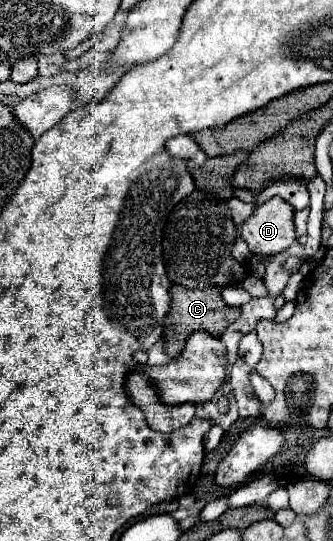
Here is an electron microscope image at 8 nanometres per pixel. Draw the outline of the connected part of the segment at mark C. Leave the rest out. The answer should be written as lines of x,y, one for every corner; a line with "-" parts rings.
172,285
170,287
170,295
172,295
172,303
170,303
170,311
166,315
166,323
164,323
164,351
170,357
178,357
180,351
184,349
186,337
192,331
206,331
214,337
220,337
222,331
240,317
240,309
238,307
230,307
222,301
220,297
220,287
204,287
204,289
186,289
180,285

